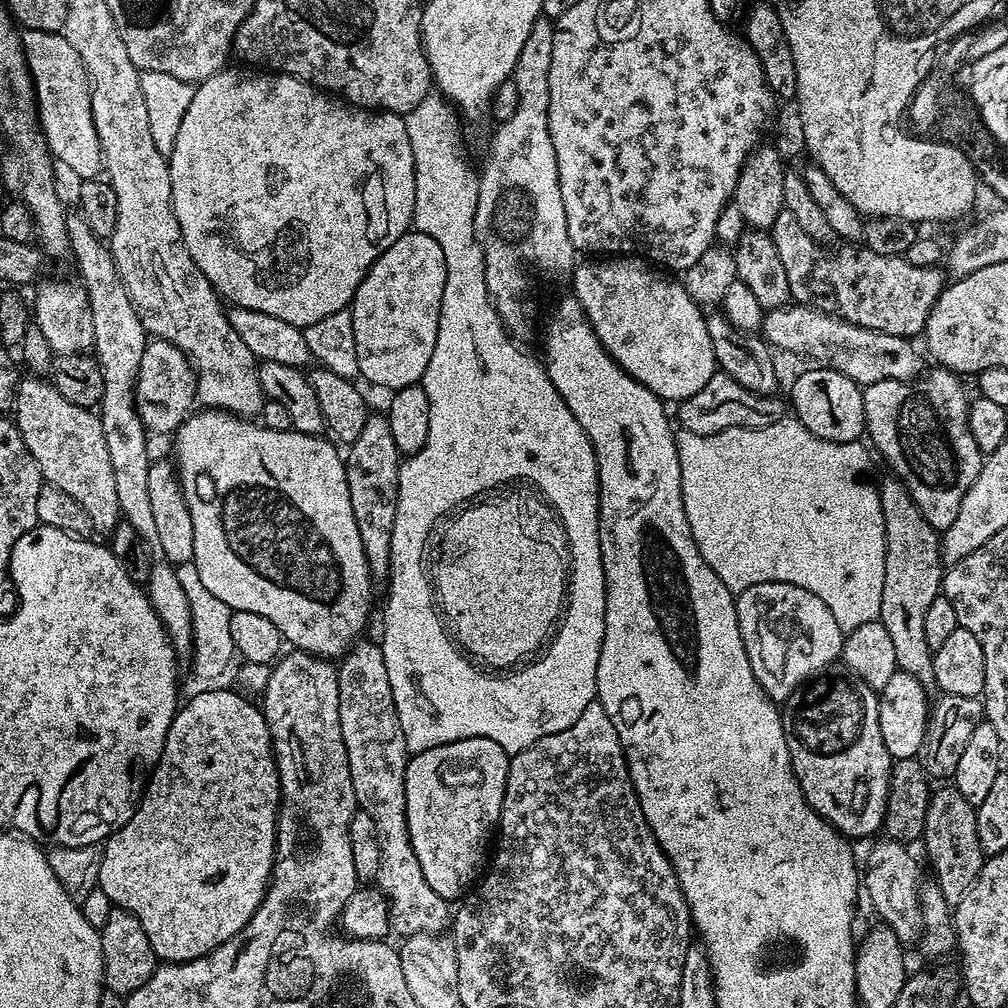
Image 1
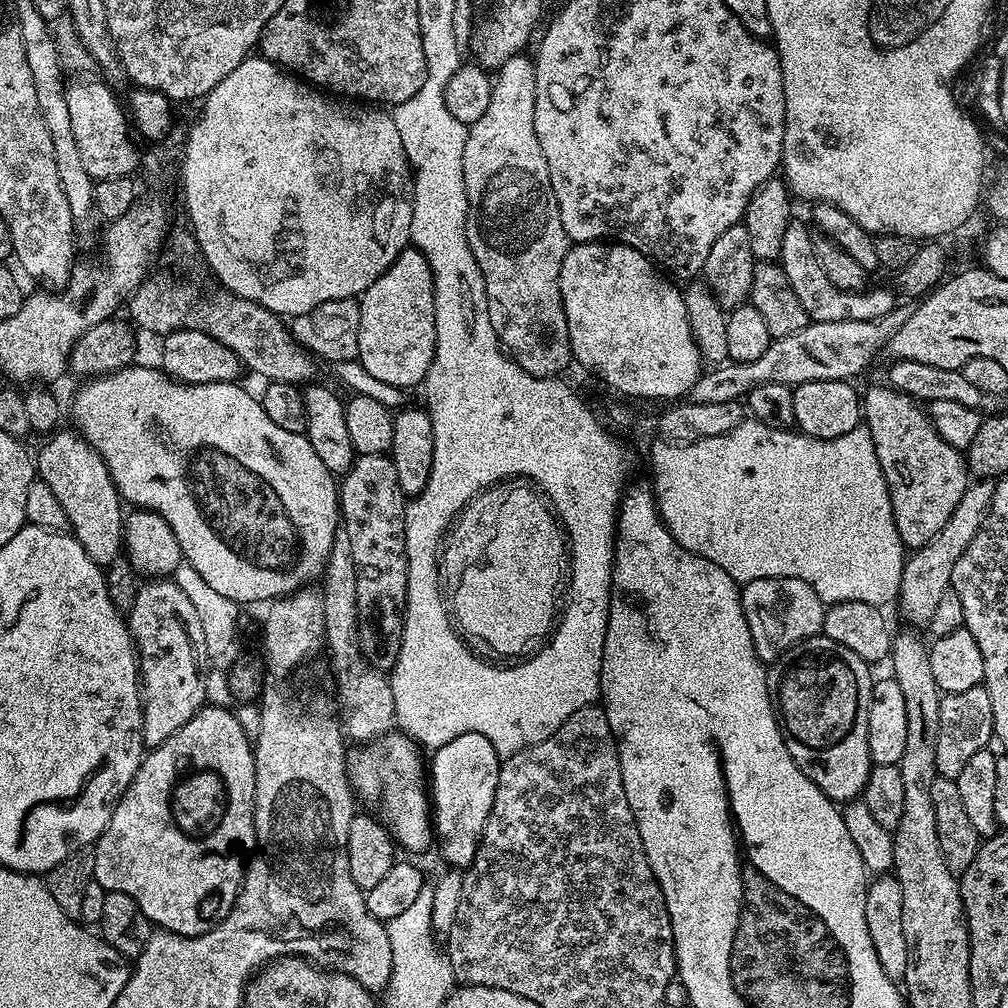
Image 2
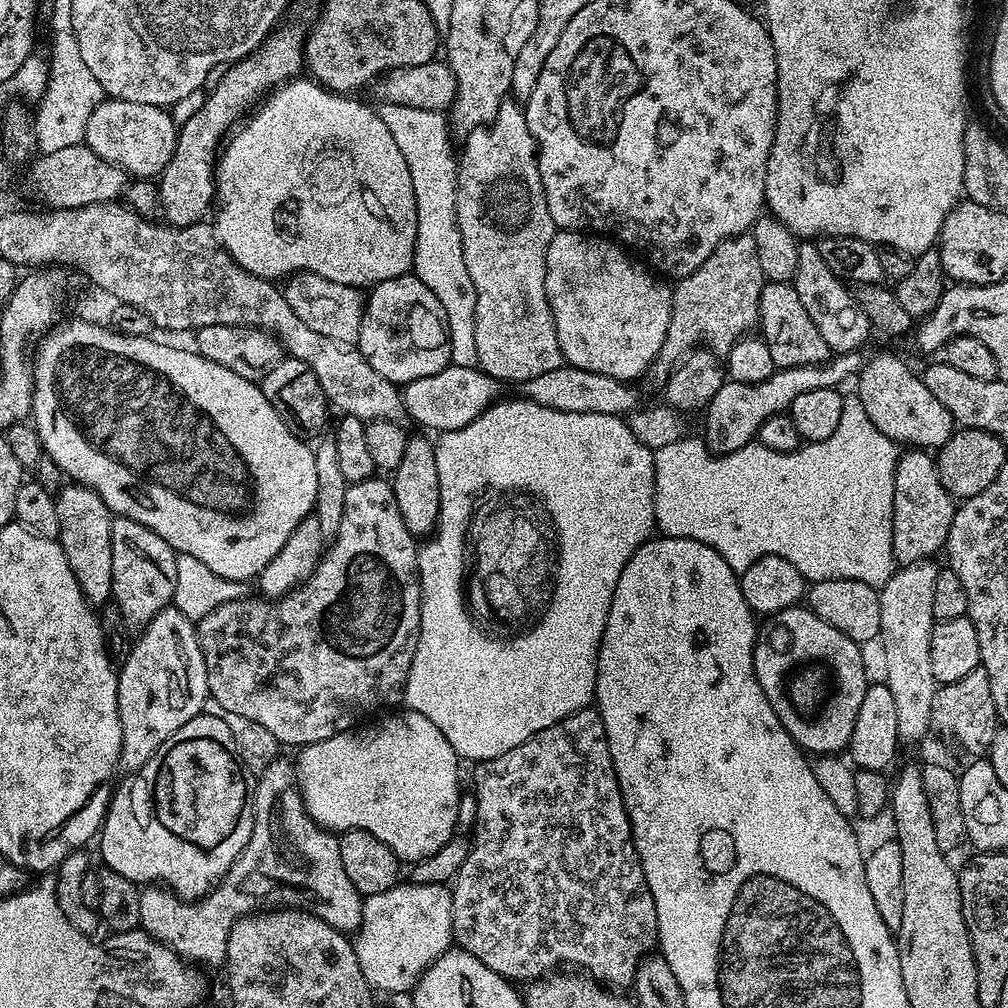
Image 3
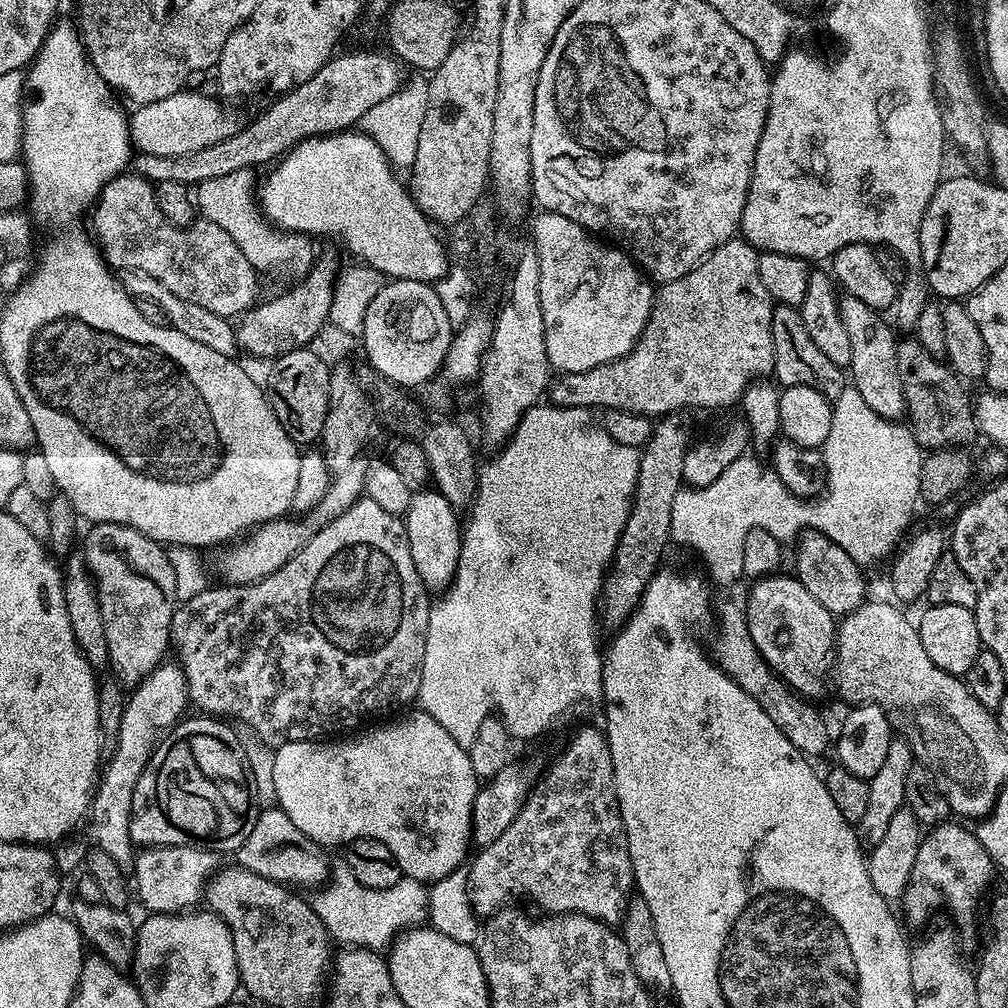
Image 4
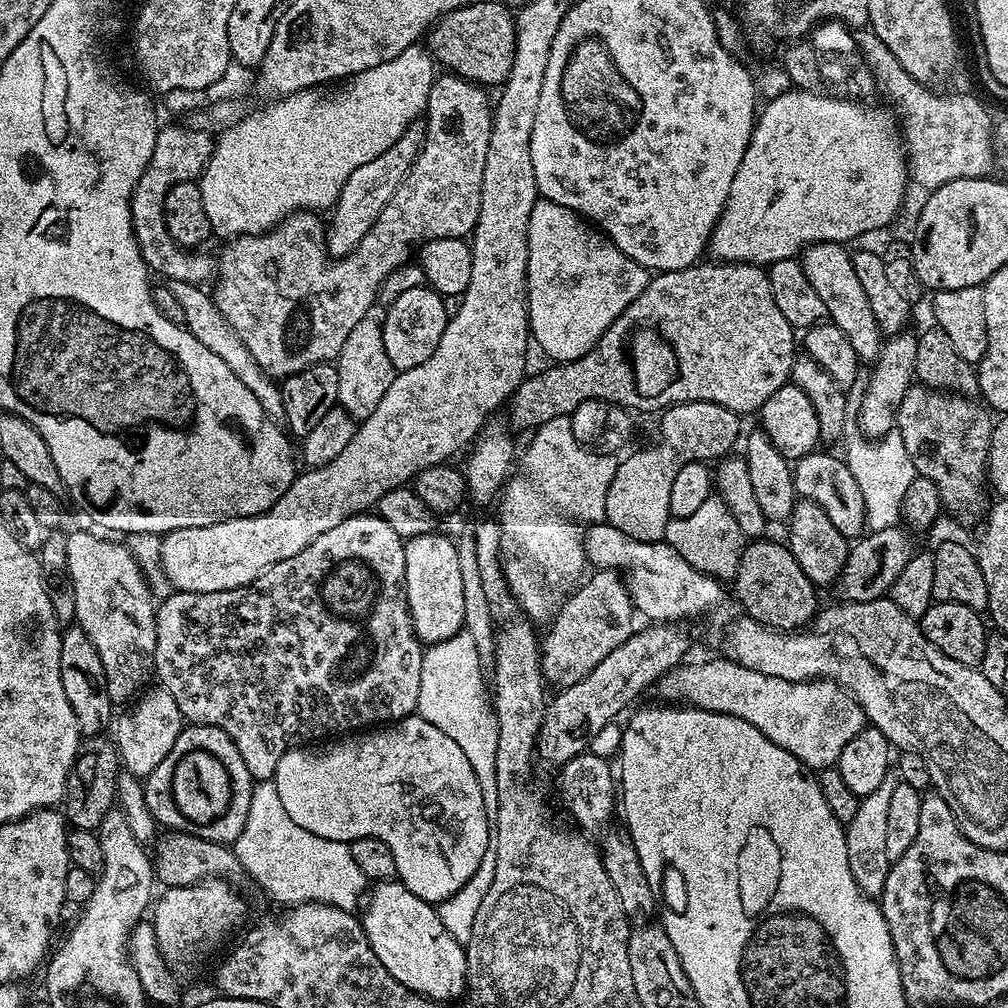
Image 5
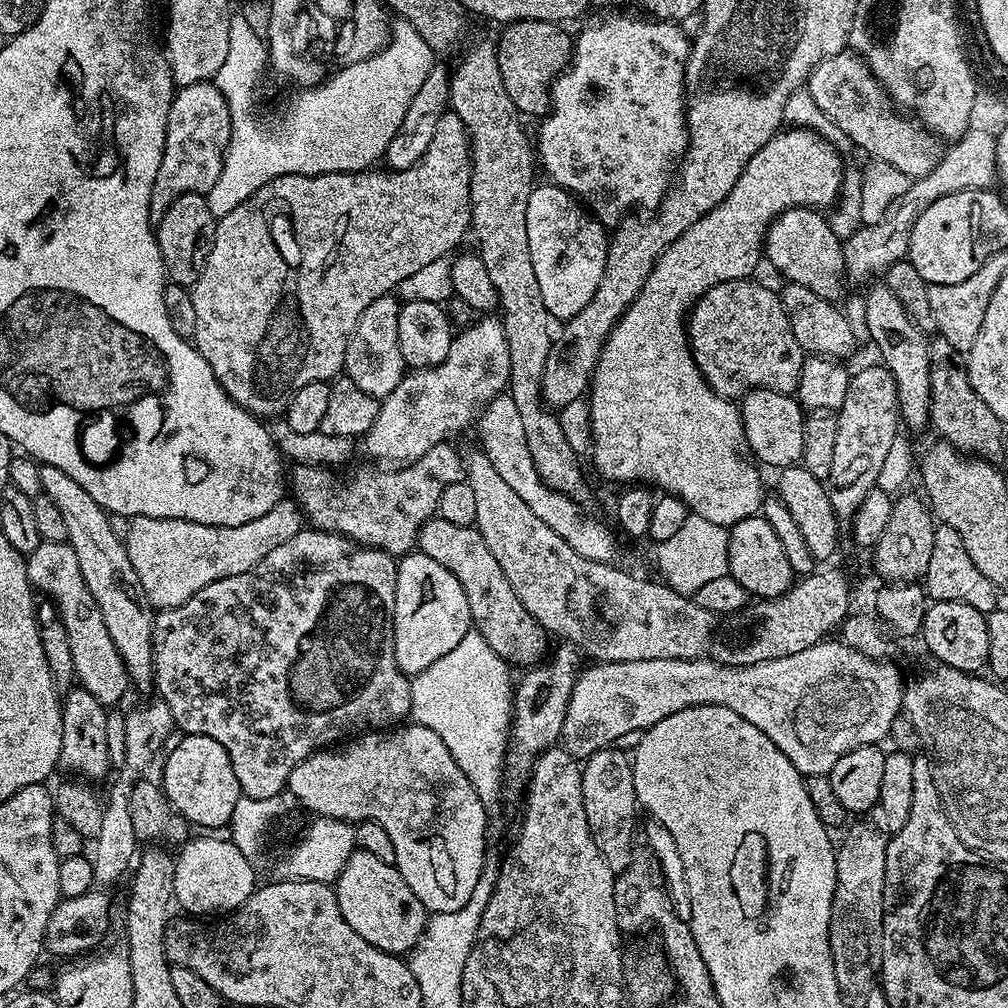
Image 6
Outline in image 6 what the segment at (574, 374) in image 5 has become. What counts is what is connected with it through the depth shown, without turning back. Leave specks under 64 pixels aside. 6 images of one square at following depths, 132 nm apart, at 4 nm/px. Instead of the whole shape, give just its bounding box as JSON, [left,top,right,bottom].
[290,278,806,558]

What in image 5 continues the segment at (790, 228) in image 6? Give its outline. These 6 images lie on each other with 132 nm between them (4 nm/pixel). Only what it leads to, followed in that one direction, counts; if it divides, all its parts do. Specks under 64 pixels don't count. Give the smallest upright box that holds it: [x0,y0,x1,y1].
[799,244,882,362]

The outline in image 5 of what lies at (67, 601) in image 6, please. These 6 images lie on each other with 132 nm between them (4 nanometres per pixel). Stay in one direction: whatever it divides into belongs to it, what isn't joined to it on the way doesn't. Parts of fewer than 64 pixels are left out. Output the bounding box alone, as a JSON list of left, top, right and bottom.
[64,532,158,706]

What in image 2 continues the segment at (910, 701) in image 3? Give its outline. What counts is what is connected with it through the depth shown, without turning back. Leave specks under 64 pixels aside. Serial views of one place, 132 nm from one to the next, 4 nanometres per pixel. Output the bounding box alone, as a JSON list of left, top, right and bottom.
[898,480,995,626]

